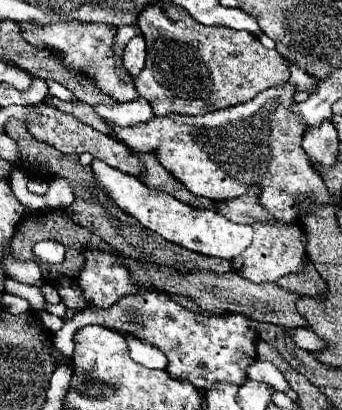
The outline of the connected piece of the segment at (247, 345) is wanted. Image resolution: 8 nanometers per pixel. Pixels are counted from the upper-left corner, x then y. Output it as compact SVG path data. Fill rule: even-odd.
M144 291L142 295L128 295L116 303L116 307L104 311L84 311L84 315L74 315L70 321L62 325L60 331L54 333L52 343L66 357L74 351L74 333L86 325L104 325L116 323L116 327L124 327L124 331L132 331L132 335L140 335L154 347L158 347L168 357L168 373L178 379L188 379L196 389L204 389L216 381L228 381L234 385L242 385L246 379L246 367L256 359L256 331L252 331L248 317L244 315L212 315L204 317L200 313L188 311L174 303L164 293Z

